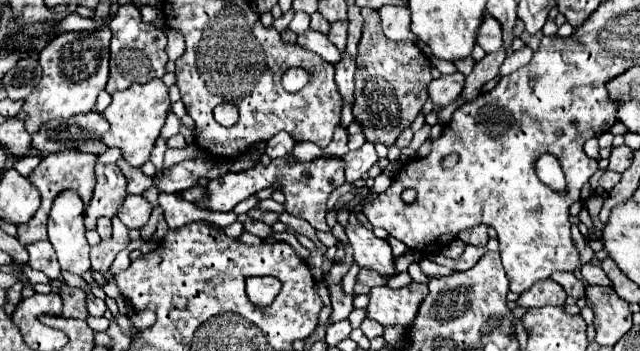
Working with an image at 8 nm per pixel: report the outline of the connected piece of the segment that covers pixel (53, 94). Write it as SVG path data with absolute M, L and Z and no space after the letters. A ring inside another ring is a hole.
M99 28L89 32L63 32L57 40L51 40L45 52L39 54L39 64L43 68L43 76L37 88L25 98L23 112L27 114L25 130L29 134L39 132L43 124L55 118L69 118L75 114L91 112L95 106L97 94L105 90L109 78L109 40L111 30Z

